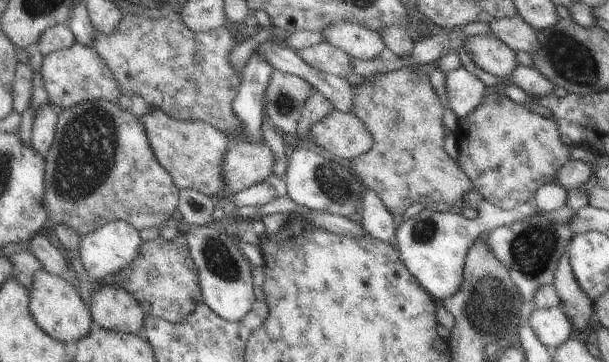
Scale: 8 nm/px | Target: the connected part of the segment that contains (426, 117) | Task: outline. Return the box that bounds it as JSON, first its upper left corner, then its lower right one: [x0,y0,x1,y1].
[348,65,473,215]

